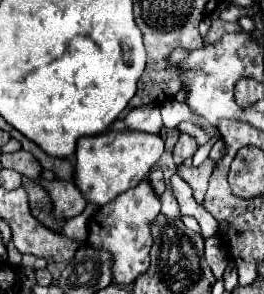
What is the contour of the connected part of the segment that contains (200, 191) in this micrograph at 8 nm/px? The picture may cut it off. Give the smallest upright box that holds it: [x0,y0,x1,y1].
[177,160,215,204]

